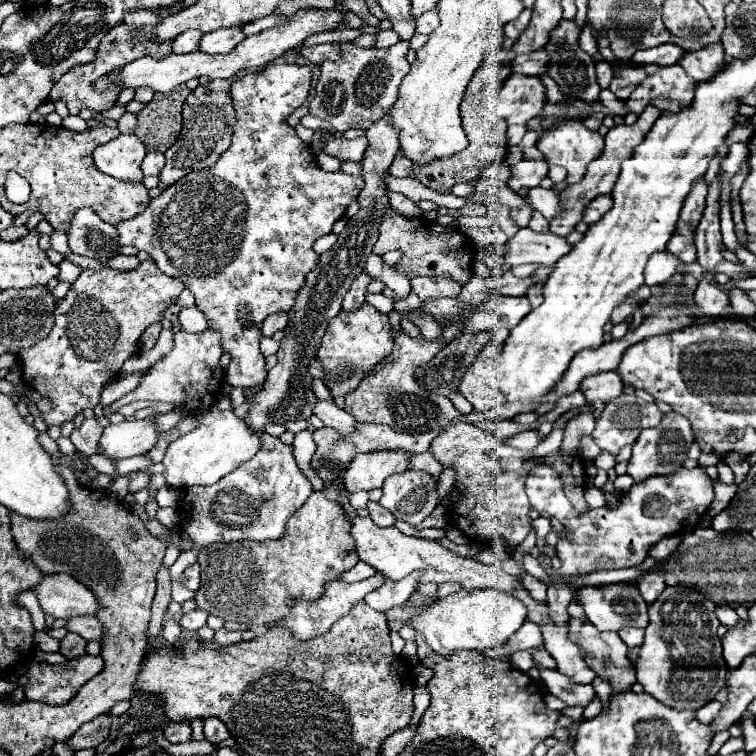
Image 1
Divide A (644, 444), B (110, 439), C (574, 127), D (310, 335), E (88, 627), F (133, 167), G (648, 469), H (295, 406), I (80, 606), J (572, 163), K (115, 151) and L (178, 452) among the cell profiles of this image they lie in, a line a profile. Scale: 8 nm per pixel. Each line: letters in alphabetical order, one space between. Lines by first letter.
A G
B
C J
D H
E
F K
I
L

